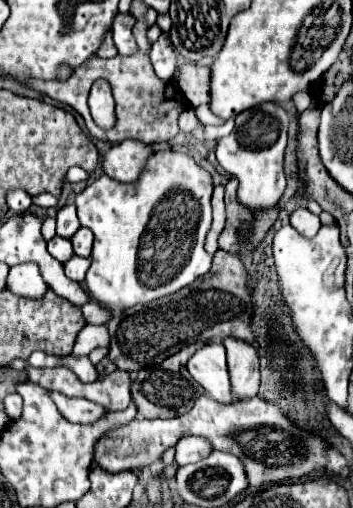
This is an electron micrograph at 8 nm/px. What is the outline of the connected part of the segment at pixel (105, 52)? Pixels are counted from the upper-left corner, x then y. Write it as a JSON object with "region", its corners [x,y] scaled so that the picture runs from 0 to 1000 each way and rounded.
{"region":[[[303,61],[297,65],[297,73],[292,73],[292,85],[286,85],[286,93],[275,96],[275,108],[280,112],[326,112],[331,108],[331,93],[320,89],[320,77],[314,77],[314,61]]]}

